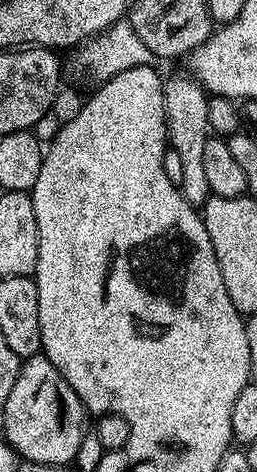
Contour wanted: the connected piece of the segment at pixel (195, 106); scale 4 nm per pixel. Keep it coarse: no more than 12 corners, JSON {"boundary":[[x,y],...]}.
{"boundary":[[195,77],[165,83],[168,140],[183,194],[210,194],[209,95]]}

